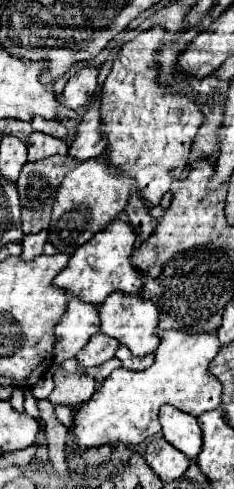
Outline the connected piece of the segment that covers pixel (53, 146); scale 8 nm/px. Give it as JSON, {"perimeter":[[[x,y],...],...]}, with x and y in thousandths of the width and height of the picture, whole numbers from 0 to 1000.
{"perimeter":[[[132,272],[124,288],[115,288],[115,305],[124,305],[115,329],[175,329],[218,317],[278,317],[295,301],[278,288],[261,288],[244,280],[218,280],[192,272]]]}

